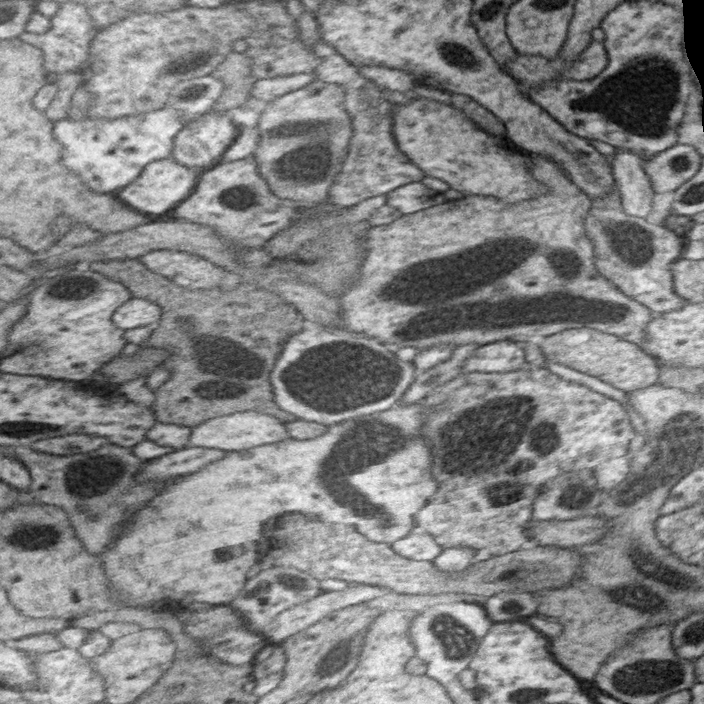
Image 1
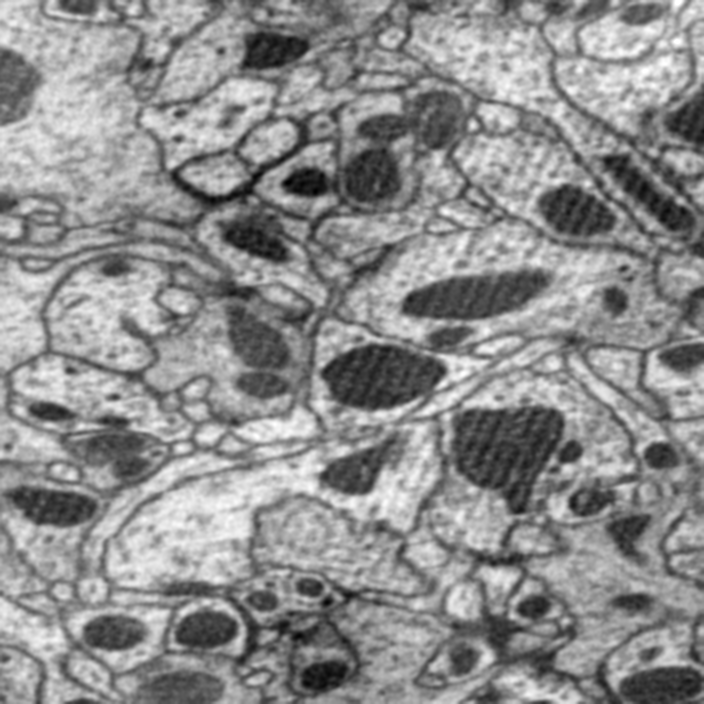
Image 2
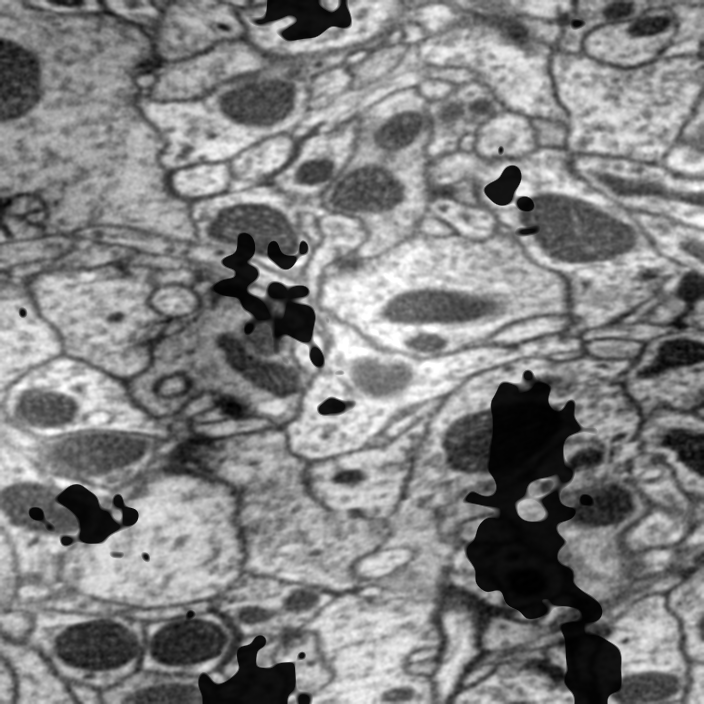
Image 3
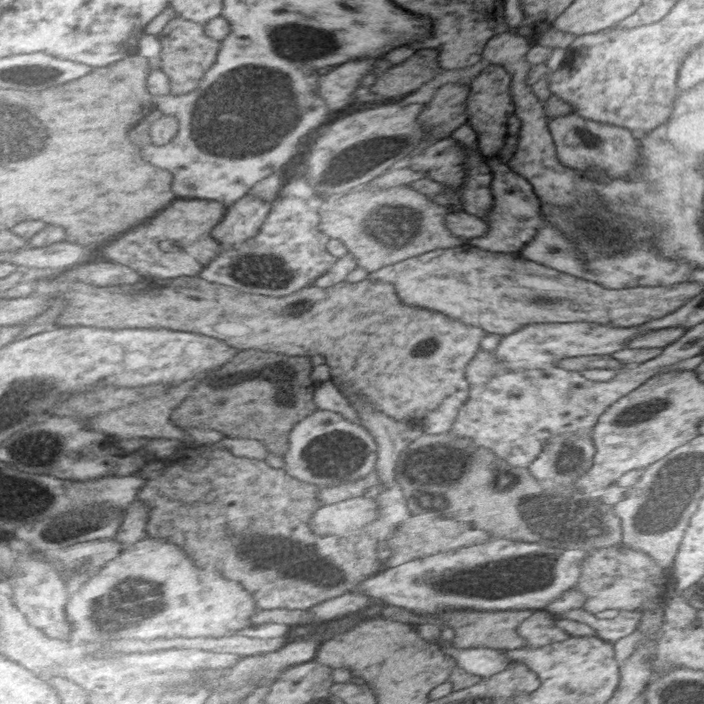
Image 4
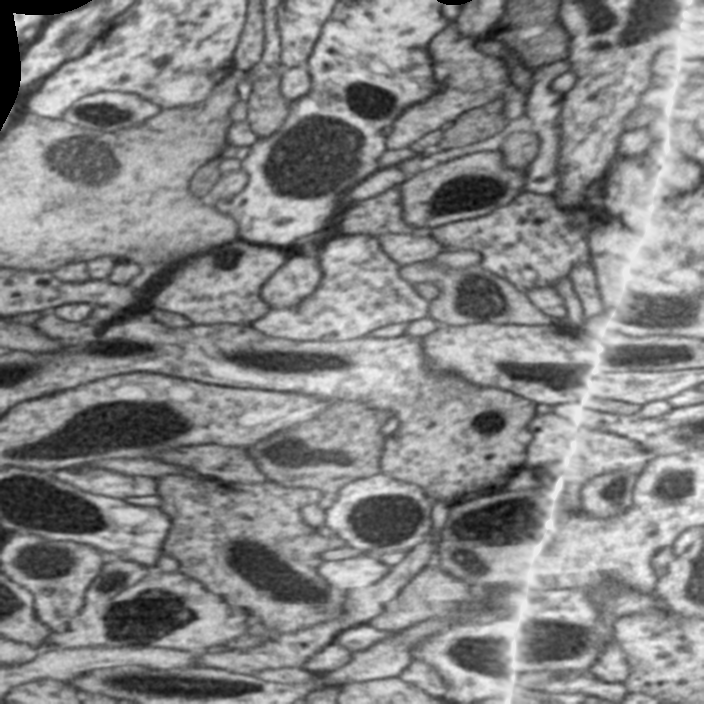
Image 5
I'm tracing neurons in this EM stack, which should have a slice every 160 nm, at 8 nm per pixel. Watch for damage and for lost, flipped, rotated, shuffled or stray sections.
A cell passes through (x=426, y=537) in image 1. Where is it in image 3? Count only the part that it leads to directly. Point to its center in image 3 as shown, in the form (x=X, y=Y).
(x=378, y=564)

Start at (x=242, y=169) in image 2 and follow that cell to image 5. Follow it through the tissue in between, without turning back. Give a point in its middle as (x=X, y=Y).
(x=226, y=286)

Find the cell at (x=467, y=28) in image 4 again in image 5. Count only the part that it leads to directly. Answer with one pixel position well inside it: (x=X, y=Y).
(x=469, y=83)

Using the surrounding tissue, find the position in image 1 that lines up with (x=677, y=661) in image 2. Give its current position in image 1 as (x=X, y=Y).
(x=658, y=649)

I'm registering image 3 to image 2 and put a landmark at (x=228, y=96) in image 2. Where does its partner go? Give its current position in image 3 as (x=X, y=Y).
(x=232, y=105)

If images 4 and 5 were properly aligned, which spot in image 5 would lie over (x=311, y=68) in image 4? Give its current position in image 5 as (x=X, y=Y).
(x=381, y=126)

